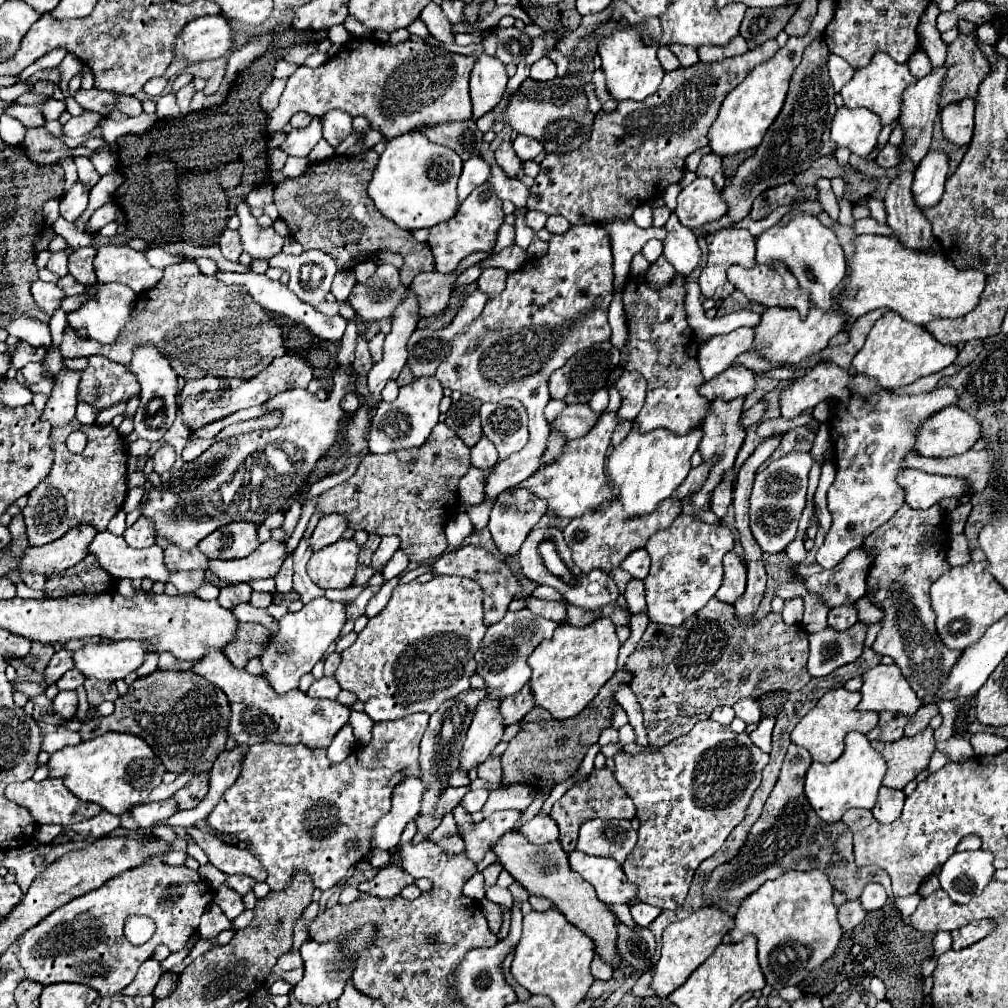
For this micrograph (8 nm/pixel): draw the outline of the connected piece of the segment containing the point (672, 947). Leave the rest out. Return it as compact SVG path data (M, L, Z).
M701 906L697 912L693 912L685 920L669 924L663 930L661 958L655 964L653 982L651 982L651 988L657 992L657 996L667 998L675 988L679 988L695 972L695 968L707 956L711 956L711 952L721 944L723 936L733 930L733 926L735 926L733 916L729 916L727 910L721 910L717 906Z

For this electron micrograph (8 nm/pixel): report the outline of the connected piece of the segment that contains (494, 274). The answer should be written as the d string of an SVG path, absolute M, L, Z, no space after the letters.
M485 268L479 276L479 288L481 292L487 292L489 296L495 296L497 292L501 292L505 288L505 280L507 280L507 270L503 268Z

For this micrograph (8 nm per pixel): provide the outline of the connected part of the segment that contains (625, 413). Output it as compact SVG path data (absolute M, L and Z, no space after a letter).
M623 372L623 376L617 380L615 388L619 390L623 402L621 408L617 410L617 420L629 420L633 422L643 408L645 402L645 390L647 390L647 380L639 372Z

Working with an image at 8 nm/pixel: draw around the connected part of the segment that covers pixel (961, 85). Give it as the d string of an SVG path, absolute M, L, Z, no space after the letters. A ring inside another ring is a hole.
M959 32L957 40L947 44L945 60L947 76L941 88L939 108L963 100L967 96L977 96L977 88L989 70L989 60L979 50L973 34Z

